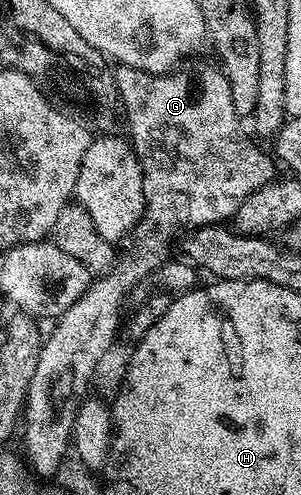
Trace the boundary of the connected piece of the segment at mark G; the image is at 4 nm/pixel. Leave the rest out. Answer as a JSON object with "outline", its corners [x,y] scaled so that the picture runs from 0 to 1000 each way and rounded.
{"outline":[[[389,131],[375,147],[375,168],[399,210],[402,204],[415,210],[415,236],[429,242],[422,277],[468,331],[482,432],[429,469],[409,495],[415,505],[399,505],[395,523],[379,527],[355,552],[299,566],[289,588],[276,588],[276,596],[186,642],[179,657],[189,659],[136,691],[130,733],[116,733],[116,758],[103,758],[103,774],[83,800],[76,857],[63,867],[70,899],[83,905],[80,929],[93,945],[136,968],[176,968],[216,913],[233,913],[259,816],[282,798],[276,794],[322,745],[322,735],[359,717],[389,673],[395,681],[415,590],[439,576],[462,574],[478,560],[502,558],[558,523],[561,493],[575,485],[588,487],[618,467],[668,457],[757,448],[824,396],[914,358],[910,319],[897,311],[894,319],[860,295],[837,293],[827,287],[831,271],[801,263],[807,244],[787,234],[781,208],[767,208],[767,176],[731,145],[694,147],[684,156],[654,156],[641,164],[615,135],[591,135],[558,147],[502,149],[472,139],[442,139],[432,131]]]}

